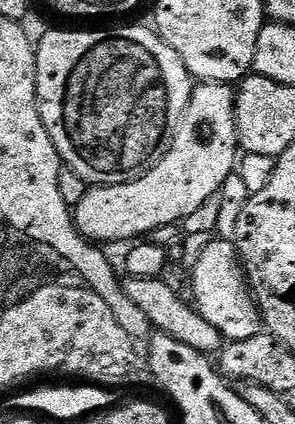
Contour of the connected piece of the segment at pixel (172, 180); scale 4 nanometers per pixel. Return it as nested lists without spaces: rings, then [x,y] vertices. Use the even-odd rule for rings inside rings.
[[[197,83],[193,87],[188,109],[174,134],[174,142],[168,153],[142,178],[125,184],[102,184],[89,187],[86,198],[82,198],[82,202],[78,202],[74,210],[76,229],[86,239],[99,242],[104,246],[109,246],[108,244],[114,243],[115,240],[139,241],[154,230],[158,230],[158,226],[180,224],[188,215],[194,214],[212,194],[223,189],[226,178],[233,175],[237,164],[236,93],[233,85]]]

